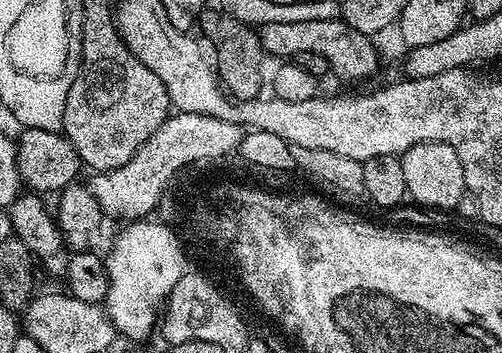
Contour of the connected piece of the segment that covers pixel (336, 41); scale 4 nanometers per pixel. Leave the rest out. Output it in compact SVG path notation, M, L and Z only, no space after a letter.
M343 19L326 20L325 22L275 22L262 25L257 32L259 44L268 57L297 58L301 54L321 54L327 60L328 69L336 72L343 80L367 80L379 68L379 52L375 49L376 41L370 36L353 30Z

